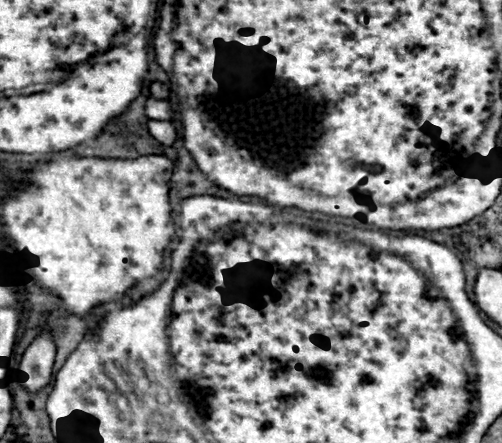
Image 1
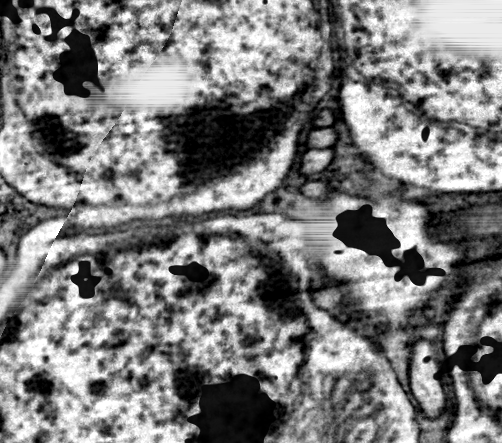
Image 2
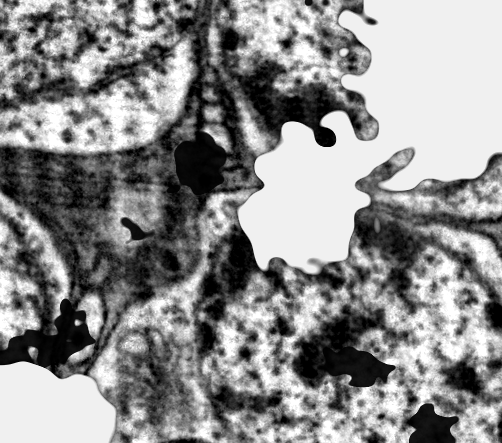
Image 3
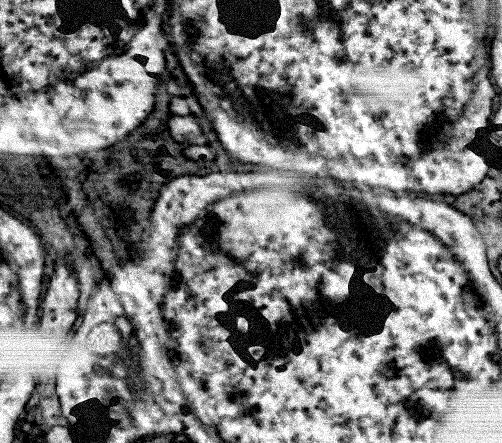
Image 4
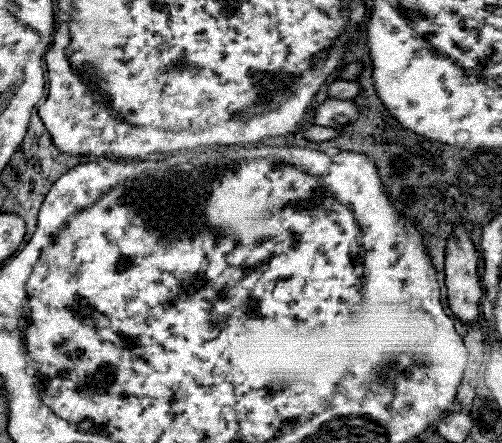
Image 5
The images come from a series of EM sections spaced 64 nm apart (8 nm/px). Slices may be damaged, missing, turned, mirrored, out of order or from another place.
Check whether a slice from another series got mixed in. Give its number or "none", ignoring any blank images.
none

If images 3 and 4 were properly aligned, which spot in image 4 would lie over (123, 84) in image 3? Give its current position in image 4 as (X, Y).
(81, 80)

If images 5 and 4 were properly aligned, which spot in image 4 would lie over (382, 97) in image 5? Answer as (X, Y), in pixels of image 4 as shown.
(154, 113)

